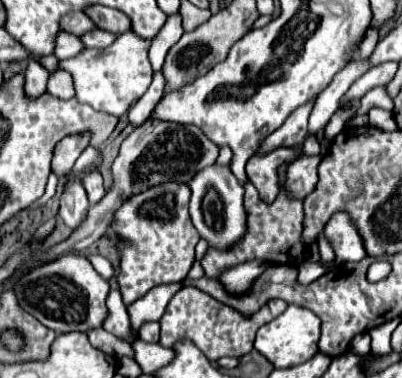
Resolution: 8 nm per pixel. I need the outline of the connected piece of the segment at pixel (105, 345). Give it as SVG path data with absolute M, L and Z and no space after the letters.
M102 327L91 329L85 334L90 343L104 353L109 353L109 355L113 355L113 357L117 359L120 359L123 356L134 359L131 344L118 339L113 334L105 331Z

